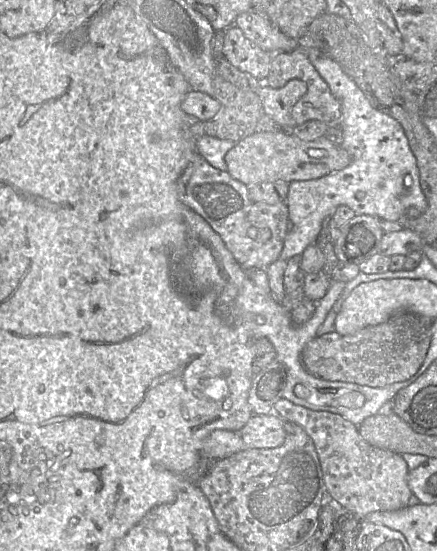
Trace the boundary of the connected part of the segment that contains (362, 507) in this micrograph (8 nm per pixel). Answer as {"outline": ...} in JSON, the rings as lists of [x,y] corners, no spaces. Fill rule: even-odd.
{"outline":[[[281,398],[273,413],[285,421],[300,425],[312,439],[318,453],[326,490],[339,507],[359,519],[377,511],[395,511],[408,506],[412,491],[408,486],[409,469],[399,453],[367,443],[355,424],[341,415],[315,411]]]}

